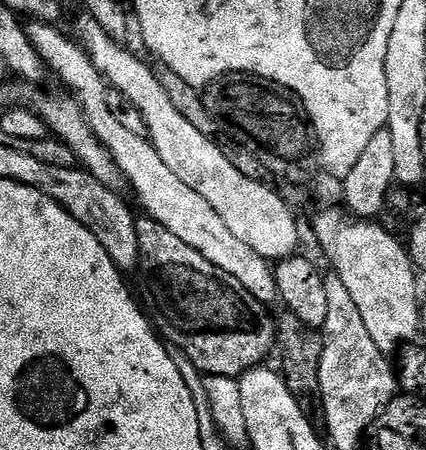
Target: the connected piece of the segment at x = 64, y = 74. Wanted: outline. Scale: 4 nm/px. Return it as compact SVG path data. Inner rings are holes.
M34 19L30 23L25 26L25 33L31 45L38 51L45 68L50 73L53 72L69 88L67 90L72 92L92 134L111 151L121 176L132 183L132 189L144 209L142 211L156 222L162 223L172 235L194 247L215 266L226 271L227 274L234 275L259 302L265 305L271 305L272 302L275 304L279 300L277 283L275 272L268 259L258 255L252 247L247 247L242 239L237 239L231 234L230 227L227 227L222 217L214 211L214 207L211 207L198 191L191 190L159 158L158 151L154 150L149 139L131 134L122 127L122 123L110 110L107 81L94 67L87 50L73 38L68 39L51 22Z

